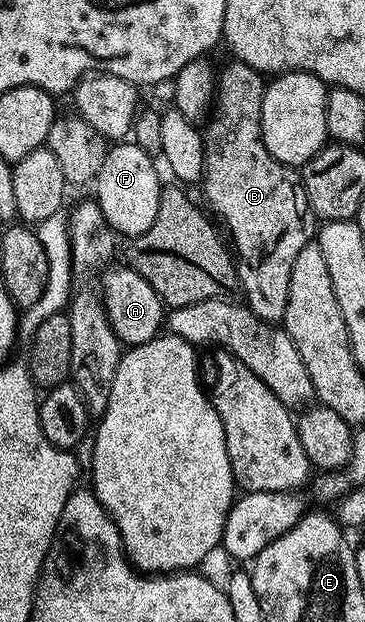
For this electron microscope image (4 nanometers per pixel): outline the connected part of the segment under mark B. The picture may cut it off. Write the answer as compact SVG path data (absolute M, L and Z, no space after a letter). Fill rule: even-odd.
M234 58L215 79L215 106L208 116L209 128L204 128L205 174L203 188L208 210L219 220L220 226L229 230L228 242L235 252L237 276L241 282L240 294L246 307L264 322L280 324L287 309L287 293L291 285L291 269L295 257L315 235L315 216L307 201L305 187L301 183L298 168L279 162L261 139L261 106L265 96L267 79L243 60Z

